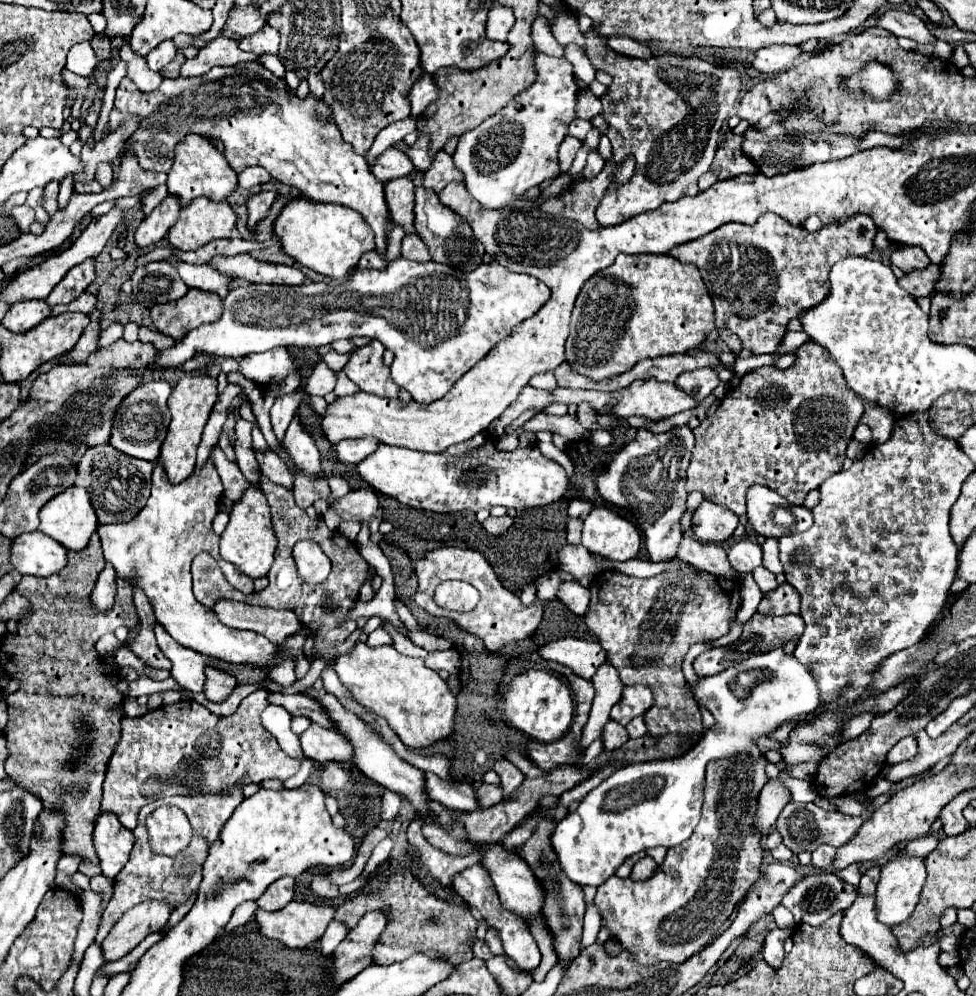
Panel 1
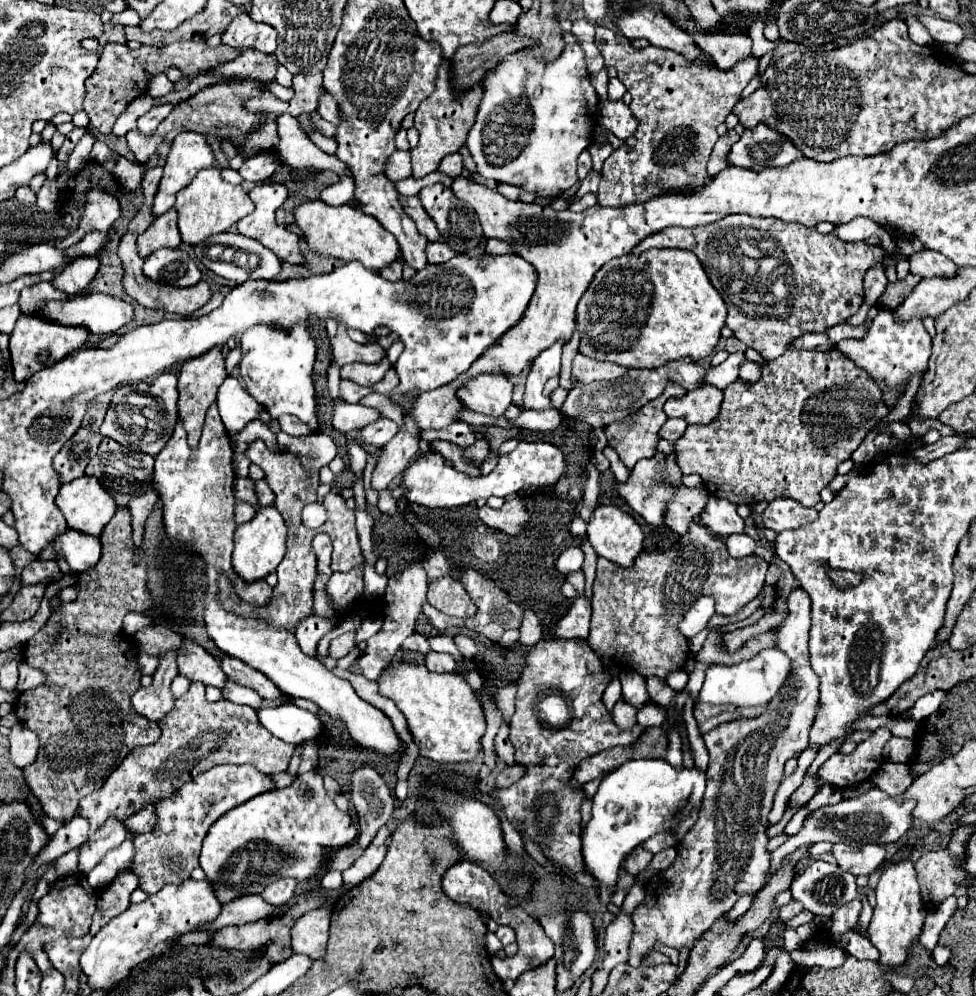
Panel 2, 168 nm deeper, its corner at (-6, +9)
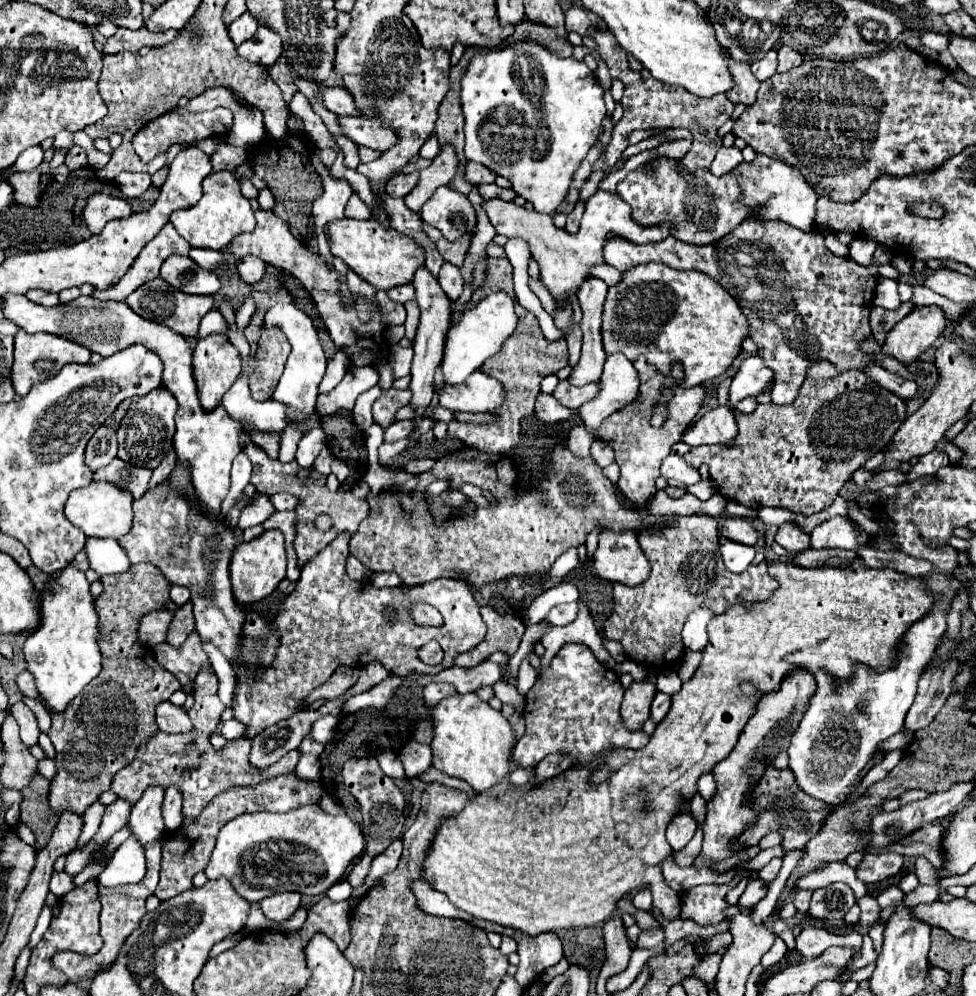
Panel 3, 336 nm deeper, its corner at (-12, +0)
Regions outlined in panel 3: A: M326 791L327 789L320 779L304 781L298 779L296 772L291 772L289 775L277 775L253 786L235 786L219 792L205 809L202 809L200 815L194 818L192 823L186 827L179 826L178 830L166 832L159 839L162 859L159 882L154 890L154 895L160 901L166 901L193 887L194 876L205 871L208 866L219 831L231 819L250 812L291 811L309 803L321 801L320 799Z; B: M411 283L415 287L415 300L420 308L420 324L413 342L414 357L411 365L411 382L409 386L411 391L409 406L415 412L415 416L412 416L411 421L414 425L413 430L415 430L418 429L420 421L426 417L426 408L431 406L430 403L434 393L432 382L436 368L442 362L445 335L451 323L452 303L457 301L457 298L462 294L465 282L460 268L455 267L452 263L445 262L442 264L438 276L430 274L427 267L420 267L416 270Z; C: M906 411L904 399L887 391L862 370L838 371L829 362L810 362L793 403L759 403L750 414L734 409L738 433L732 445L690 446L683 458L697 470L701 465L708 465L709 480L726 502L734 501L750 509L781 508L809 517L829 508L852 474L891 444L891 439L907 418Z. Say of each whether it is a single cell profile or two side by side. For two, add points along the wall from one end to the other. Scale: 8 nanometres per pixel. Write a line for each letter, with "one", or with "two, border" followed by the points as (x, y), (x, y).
A: one
B: two, border (437, 276), (437, 281), (442, 290), (453, 301)
C: one

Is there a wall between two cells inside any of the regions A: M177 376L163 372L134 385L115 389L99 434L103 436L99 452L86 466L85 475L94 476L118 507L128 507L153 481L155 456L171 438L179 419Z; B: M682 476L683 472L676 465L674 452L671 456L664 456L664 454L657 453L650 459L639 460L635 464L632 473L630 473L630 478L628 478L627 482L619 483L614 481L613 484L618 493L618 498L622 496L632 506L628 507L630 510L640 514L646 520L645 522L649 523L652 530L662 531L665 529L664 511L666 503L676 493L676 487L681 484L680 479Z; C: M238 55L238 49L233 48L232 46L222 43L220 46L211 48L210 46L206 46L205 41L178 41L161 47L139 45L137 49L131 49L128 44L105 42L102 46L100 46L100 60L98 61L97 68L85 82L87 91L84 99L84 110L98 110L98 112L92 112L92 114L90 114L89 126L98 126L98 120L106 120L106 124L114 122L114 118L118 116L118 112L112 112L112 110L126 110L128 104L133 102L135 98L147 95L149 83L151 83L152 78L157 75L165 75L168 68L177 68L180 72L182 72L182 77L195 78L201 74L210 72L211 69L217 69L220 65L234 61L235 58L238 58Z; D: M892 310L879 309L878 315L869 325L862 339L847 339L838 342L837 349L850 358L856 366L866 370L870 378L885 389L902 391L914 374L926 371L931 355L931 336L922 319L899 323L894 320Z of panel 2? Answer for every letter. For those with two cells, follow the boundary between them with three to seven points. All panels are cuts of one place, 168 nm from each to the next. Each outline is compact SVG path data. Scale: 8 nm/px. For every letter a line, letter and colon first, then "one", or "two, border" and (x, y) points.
A: two, border (103, 437), (111, 437), (130, 449), (149, 453), (154, 457)
B: one
C: one
D: one

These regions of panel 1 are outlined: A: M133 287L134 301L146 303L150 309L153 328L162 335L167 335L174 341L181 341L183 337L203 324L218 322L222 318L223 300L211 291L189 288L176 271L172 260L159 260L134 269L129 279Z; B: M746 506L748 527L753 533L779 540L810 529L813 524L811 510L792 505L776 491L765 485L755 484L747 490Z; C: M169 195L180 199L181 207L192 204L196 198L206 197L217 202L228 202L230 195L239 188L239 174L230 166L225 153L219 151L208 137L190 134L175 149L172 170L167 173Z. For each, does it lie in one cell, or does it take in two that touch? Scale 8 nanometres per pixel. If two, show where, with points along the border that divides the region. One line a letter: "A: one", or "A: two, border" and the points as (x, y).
A: two, border (189, 288), (176, 300), (156, 303), (150, 308)
B: one
C: one

